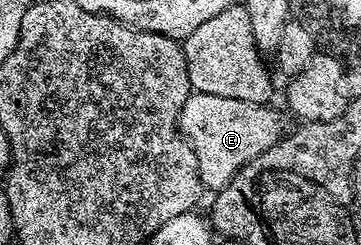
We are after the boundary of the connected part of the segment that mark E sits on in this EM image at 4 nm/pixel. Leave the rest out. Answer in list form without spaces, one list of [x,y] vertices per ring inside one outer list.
[[[190,93],[189,103],[181,111],[179,129],[186,140],[193,145],[193,151],[199,164],[201,185],[206,191],[222,190],[236,174],[251,160],[255,160],[267,148],[271,148],[286,133],[287,125],[277,110],[264,102],[248,102],[247,100],[231,100],[227,96],[211,96],[210,94]]]

